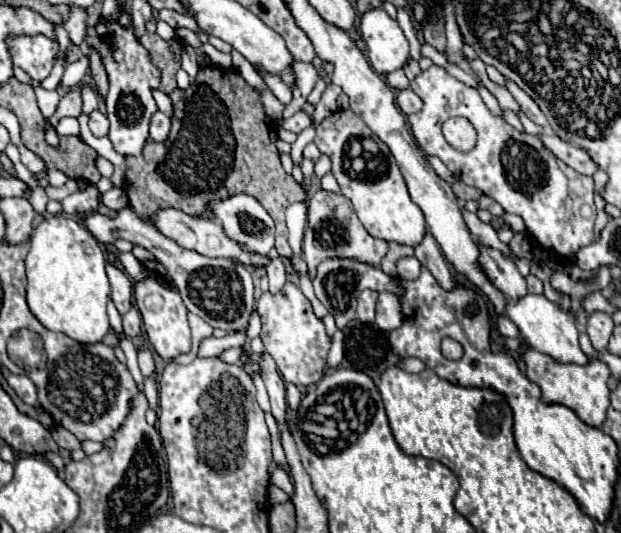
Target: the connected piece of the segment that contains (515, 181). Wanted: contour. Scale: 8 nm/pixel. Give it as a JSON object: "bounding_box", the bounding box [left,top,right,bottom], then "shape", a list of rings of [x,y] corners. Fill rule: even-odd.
{"bounding_box":[408,64,594,262],"shape":[[[432,64],[410,82],[410,88],[424,102],[420,112],[408,116],[408,122],[418,146],[426,154],[438,156],[462,182],[494,198],[504,208],[504,212],[522,216],[526,232],[538,242],[542,250],[556,252],[562,260],[572,262],[574,254],[582,246],[594,242],[594,194],[590,196],[588,188],[582,186],[580,180],[570,180],[558,158],[542,144],[540,136],[520,132],[506,124],[504,118],[494,116],[486,108],[476,88],[462,84],[442,66]],[[452,116],[464,116],[476,128],[478,142],[474,150],[460,152],[446,142],[442,124]]]}

